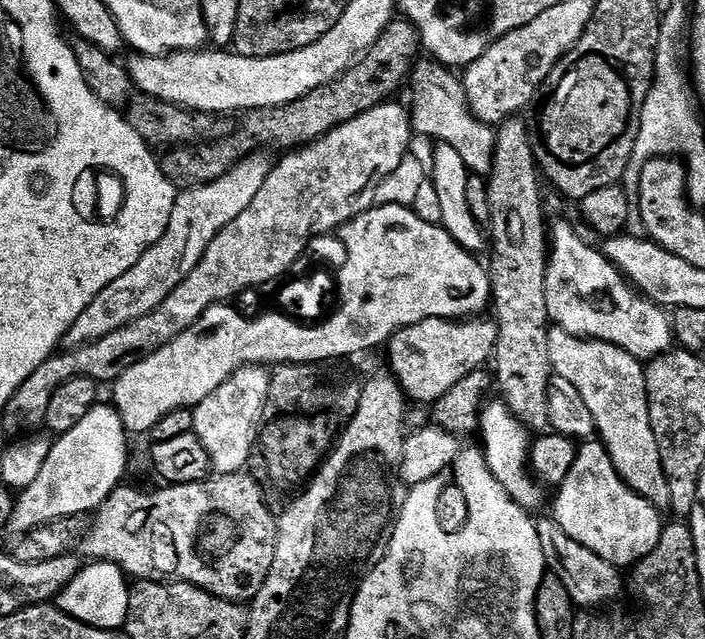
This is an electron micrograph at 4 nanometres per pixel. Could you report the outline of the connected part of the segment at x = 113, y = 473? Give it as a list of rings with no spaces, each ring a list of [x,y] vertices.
[[[92,408],[74,430],[53,443],[50,458],[46,458],[46,466],[42,466],[38,478],[15,497],[7,527],[23,534],[63,516],[95,513],[100,503],[121,487],[120,479],[128,468],[128,439],[129,433],[115,408]]]

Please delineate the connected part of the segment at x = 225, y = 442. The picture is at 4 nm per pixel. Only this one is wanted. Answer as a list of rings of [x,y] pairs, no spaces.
[[[249,366],[240,368],[231,376],[226,382],[222,382],[222,386],[218,386],[218,390],[214,390],[214,394],[210,394],[203,402],[197,404],[192,414],[192,431],[195,432],[196,437],[200,440],[200,445],[206,450],[211,467],[217,473],[223,474],[225,472],[243,472],[249,467],[250,461],[254,455],[252,447],[256,444],[256,428],[258,432],[258,425],[261,423],[264,414],[264,403],[268,400],[268,385],[270,383],[270,372],[264,366]]]

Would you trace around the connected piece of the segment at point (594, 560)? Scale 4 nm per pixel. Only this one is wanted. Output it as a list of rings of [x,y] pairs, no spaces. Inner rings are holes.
[[[555,517],[537,521],[539,545],[544,551],[547,569],[551,575],[561,579],[570,593],[570,598],[578,608],[594,608],[606,600],[616,599],[622,592],[621,571],[605,559],[598,557],[592,550],[587,550],[581,543],[574,542],[564,530],[558,526]]]

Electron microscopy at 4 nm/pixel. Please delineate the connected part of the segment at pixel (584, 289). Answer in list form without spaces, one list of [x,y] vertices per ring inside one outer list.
[[[564,220],[550,228],[546,310],[549,321],[563,332],[613,344],[641,362],[663,356],[674,344],[669,313],[645,300],[599,247],[591,248]]]

